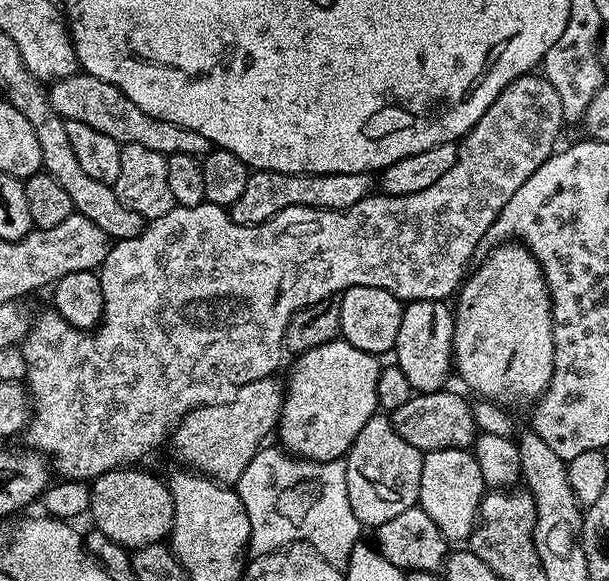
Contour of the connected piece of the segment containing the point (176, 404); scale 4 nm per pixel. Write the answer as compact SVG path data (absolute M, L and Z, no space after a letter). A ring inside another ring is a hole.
M526 74L518 80L512 80L504 88L499 98L491 102L487 114L483 114L483 118L479 118L479 122L475 122L473 129L460 141L455 166L451 166L451 170L447 170L447 174L443 174L439 182L427 186L427 190L419 190L419 194L402 196L370 194L367 198L355 202L355 206L343 210L291 206L275 214L267 222L251 226L243 226L235 222L229 217L226 209L208 202L190 208L174 206L167 214L148 221L139 238L116 241L101 264L99 275L105 305L101 323L96 328L92 330L76 328L68 324L55 310L48 310L49 312L43 313L42 316L38 315L34 319L29 332L25 335L20 349L23 358L27 358L25 380L31 397L31 415L23 433L23 439L29 443L26 445L32 451L40 452L42 456L48 458L51 461L52 471L58 477L92 482L96 476L141 462L152 448L157 448L164 440L166 443L170 439L173 429L191 410L232 400L240 388L247 386L247 382L255 382L264 376L274 375L278 371L276 368L281 364L287 322L291 322L291 318L299 310L325 300L328 296L337 296L355 286L379 286L395 294L403 302L448 301L466 279L474 263L473 255L476 254L477 247L482 247L491 222L499 218L503 206L507 206L508 200L511 199L511 194L515 194L515 190L519 190L519 186L523 186L523 182L527 182L527 178L531 178L531 174L535 174L535 170L539 170L539 166L543 166L543 162L547 162L547 158L553 155L558 147L557 135L560 134L564 124L562 103L555 87L540 75Z

